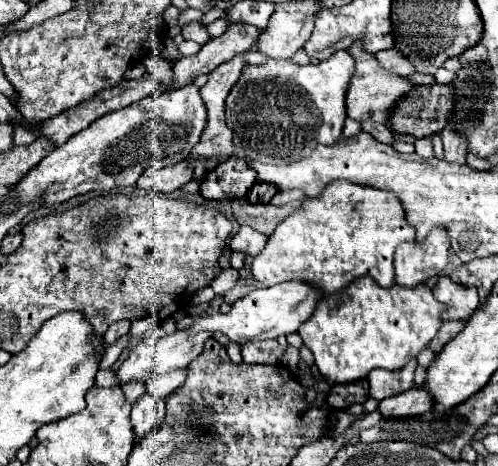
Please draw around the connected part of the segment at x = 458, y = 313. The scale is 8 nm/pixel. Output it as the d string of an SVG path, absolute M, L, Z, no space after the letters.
M440 276L434 286L434 296L440 302L446 302L446 312L442 314L442 320L456 320L464 318L468 320L472 312L480 306L478 292L474 286L462 286L452 282L448 276Z

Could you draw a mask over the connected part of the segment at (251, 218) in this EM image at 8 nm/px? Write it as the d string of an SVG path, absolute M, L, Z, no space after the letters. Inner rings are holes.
M236 198L236 200L232 200L232 214L240 226L252 226L260 234L270 236L274 232L274 228L300 206L302 206L302 202L272 206L272 204L252 204L244 198Z

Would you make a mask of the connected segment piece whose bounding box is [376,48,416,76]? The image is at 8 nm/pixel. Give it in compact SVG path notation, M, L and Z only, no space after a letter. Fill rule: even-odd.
M396 48L382 50L382 52L376 54L376 58L378 58L378 62L380 62L384 68L388 68L388 70L400 74L400 76L412 76L412 74L416 72L414 66L412 66L412 64L400 54L400 50L396 50Z

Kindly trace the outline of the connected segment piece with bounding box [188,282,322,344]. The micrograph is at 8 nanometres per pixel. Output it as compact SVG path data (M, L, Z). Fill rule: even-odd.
M282 282L272 288L260 288L238 302L232 304L232 310L228 314L216 314L208 318L200 318L188 332L198 334L202 330L206 332L222 332L232 342L244 344L254 338L258 340L270 340L278 336L288 336L292 332L298 332L300 324L306 322L308 316L312 316L312 310L316 308L316 302L322 298L320 290L314 286L308 286L308 282Z

